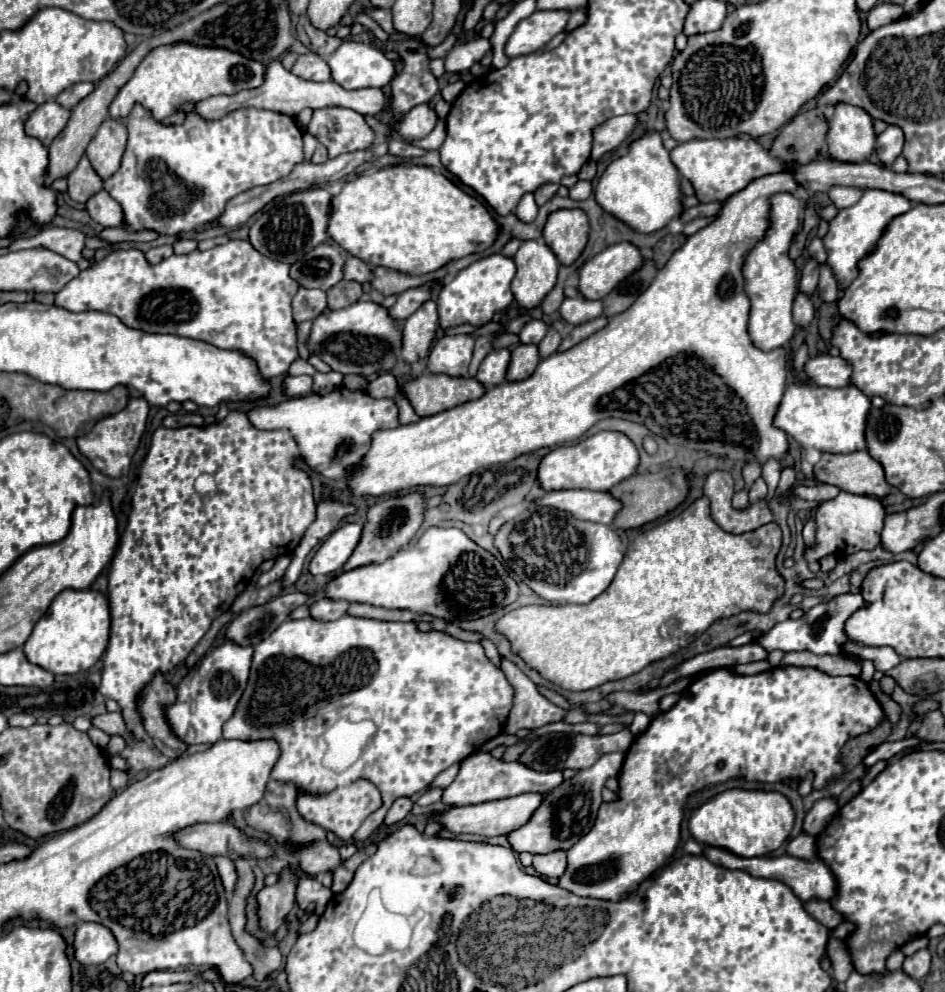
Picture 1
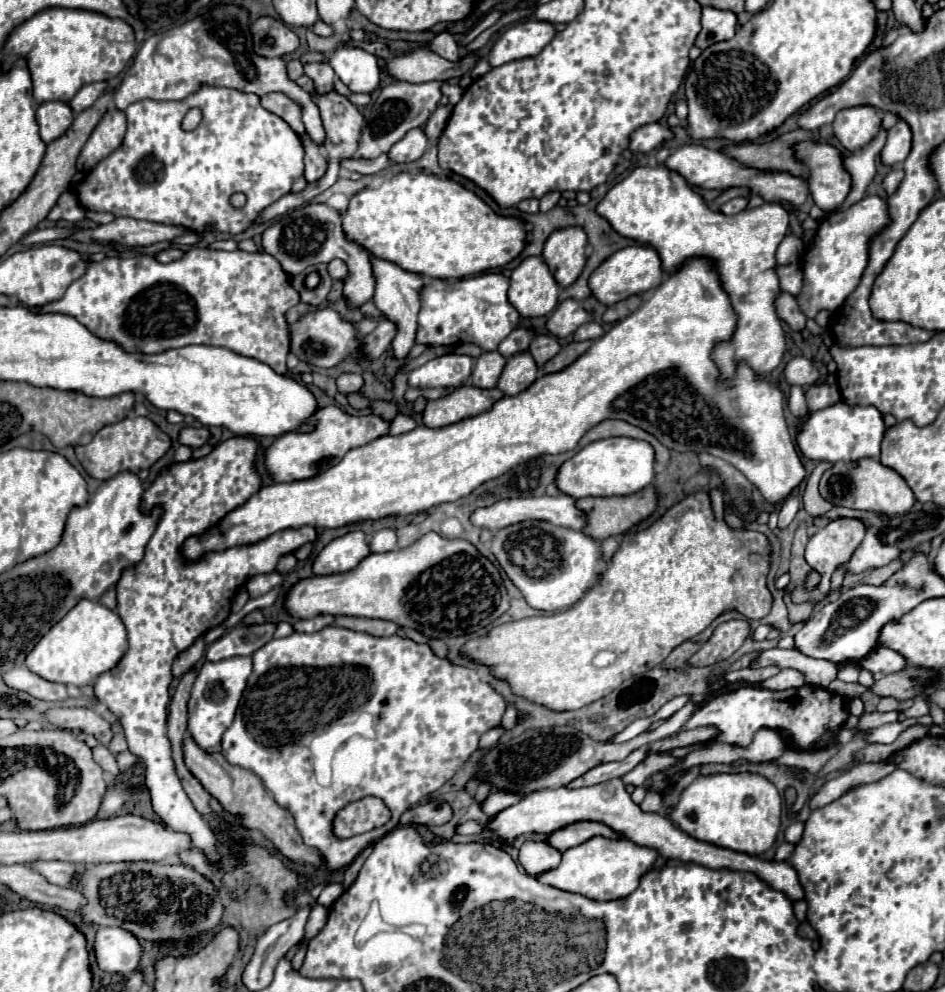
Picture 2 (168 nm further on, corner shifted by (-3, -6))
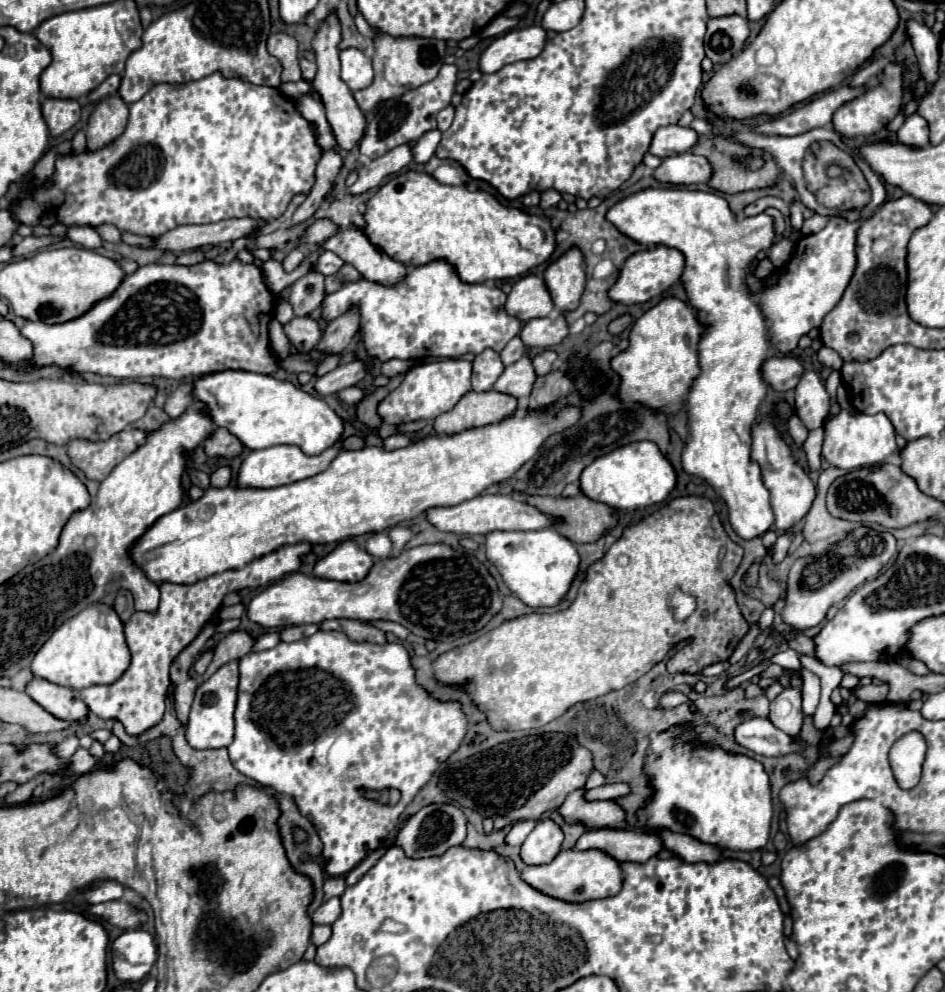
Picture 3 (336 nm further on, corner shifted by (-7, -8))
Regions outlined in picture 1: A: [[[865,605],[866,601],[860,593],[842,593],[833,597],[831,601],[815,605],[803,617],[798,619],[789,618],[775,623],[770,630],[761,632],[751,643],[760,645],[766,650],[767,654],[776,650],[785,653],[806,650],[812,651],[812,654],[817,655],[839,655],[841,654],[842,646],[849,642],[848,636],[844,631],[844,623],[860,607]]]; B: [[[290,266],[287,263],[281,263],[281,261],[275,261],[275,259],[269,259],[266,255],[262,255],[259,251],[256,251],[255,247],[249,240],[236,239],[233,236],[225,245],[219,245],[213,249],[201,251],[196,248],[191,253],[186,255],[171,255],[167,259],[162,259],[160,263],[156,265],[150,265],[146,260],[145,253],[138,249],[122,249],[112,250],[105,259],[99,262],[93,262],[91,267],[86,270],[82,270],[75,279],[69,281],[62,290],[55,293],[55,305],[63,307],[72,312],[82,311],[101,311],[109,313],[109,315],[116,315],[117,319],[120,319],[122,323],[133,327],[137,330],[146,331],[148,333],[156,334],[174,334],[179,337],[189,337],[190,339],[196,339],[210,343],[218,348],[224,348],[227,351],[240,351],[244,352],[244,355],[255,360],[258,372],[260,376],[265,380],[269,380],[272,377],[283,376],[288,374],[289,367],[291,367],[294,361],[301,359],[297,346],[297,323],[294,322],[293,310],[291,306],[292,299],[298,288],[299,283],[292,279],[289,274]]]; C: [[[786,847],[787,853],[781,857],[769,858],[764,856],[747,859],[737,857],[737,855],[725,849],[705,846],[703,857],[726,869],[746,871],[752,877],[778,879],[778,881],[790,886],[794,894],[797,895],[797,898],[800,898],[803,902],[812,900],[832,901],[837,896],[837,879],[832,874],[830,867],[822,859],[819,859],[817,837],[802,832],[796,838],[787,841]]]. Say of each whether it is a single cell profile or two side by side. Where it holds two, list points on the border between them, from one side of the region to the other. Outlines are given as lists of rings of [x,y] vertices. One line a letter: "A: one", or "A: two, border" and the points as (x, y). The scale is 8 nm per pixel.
A: one
B: one
C: two, border (786, 853), (806, 860), (818, 859)

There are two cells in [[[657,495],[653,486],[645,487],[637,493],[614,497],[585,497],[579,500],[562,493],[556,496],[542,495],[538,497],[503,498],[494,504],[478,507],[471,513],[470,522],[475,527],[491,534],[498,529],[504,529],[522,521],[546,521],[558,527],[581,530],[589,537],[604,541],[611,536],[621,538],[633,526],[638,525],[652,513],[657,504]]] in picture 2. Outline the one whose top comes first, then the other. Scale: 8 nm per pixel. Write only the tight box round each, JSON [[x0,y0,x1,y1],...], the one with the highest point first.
[[576,486,657,542],[470,492,587,534]]

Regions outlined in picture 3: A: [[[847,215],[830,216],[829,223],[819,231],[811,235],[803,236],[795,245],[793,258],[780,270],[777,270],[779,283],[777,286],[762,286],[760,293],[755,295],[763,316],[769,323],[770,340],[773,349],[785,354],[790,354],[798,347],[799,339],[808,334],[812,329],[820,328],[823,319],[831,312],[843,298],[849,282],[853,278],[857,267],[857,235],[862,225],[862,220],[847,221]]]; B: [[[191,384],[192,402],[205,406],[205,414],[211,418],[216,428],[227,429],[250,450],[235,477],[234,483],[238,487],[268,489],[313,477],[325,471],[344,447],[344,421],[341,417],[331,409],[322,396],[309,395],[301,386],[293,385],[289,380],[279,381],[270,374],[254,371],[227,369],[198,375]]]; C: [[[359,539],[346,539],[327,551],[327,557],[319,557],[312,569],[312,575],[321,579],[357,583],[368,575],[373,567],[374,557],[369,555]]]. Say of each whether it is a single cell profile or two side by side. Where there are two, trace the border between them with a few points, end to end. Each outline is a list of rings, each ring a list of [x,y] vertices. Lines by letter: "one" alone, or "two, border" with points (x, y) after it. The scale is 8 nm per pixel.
A: one
B: two, border (342, 440), (337, 440), (321, 452), (311, 455), (295, 444), (276, 444), (250, 450)
C: one

